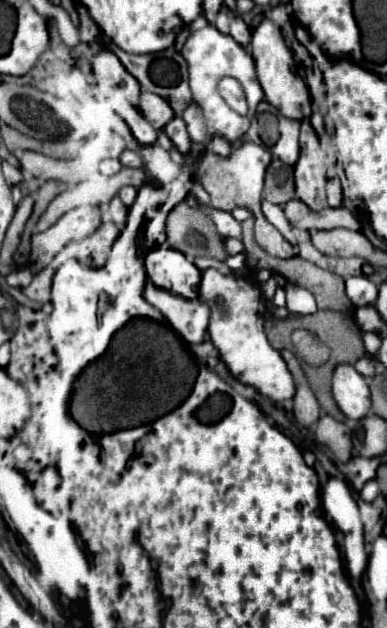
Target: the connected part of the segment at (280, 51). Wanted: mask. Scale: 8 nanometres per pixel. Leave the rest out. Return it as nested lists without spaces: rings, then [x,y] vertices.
[[[263,19],[261,25],[253,31],[251,37],[251,55],[255,59],[255,67],[257,67],[257,77],[259,83],[265,91],[265,99],[277,107],[281,111],[281,115],[289,117],[289,119],[297,119],[303,121],[311,115],[311,97],[309,97],[309,89],[303,81],[301,75],[297,75],[295,71],[295,63],[293,63],[293,55],[289,51],[289,47],[285,45],[285,39],[279,31],[279,27],[269,21]]]

